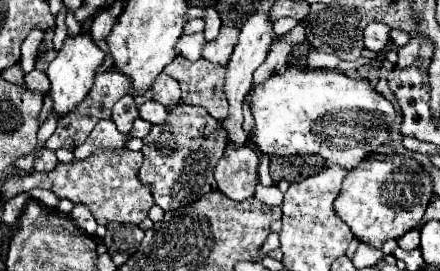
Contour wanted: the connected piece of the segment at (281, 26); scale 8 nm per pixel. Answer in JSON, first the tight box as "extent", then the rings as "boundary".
{"extent":[274,18,298,36],"boundary":[[[280,18],[280,20],[274,22],[274,32],[276,32],[278,36],[288,34],[296,24],[298,24],[298,20],[294,20],[294,18]]]}

